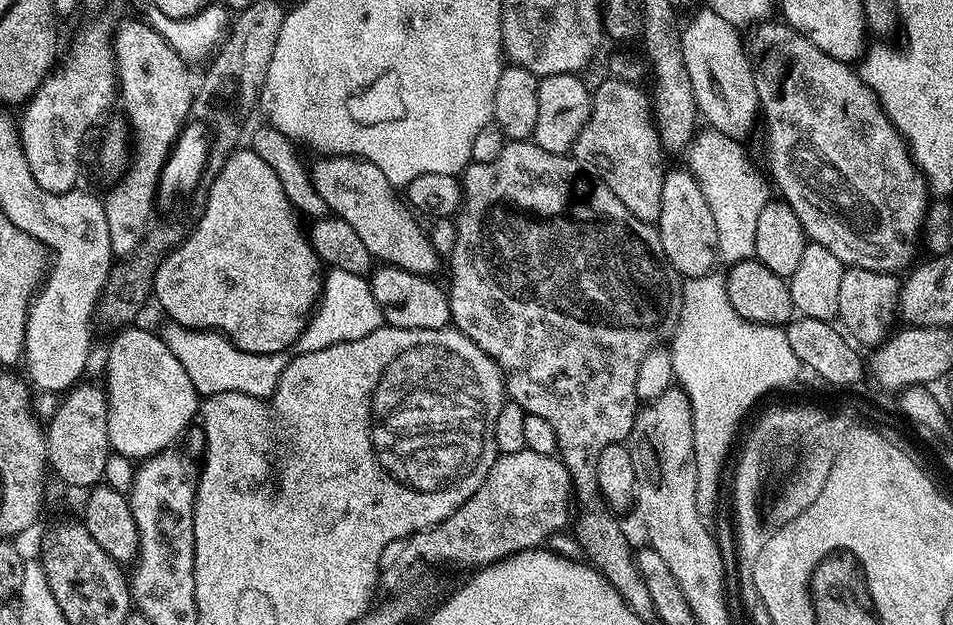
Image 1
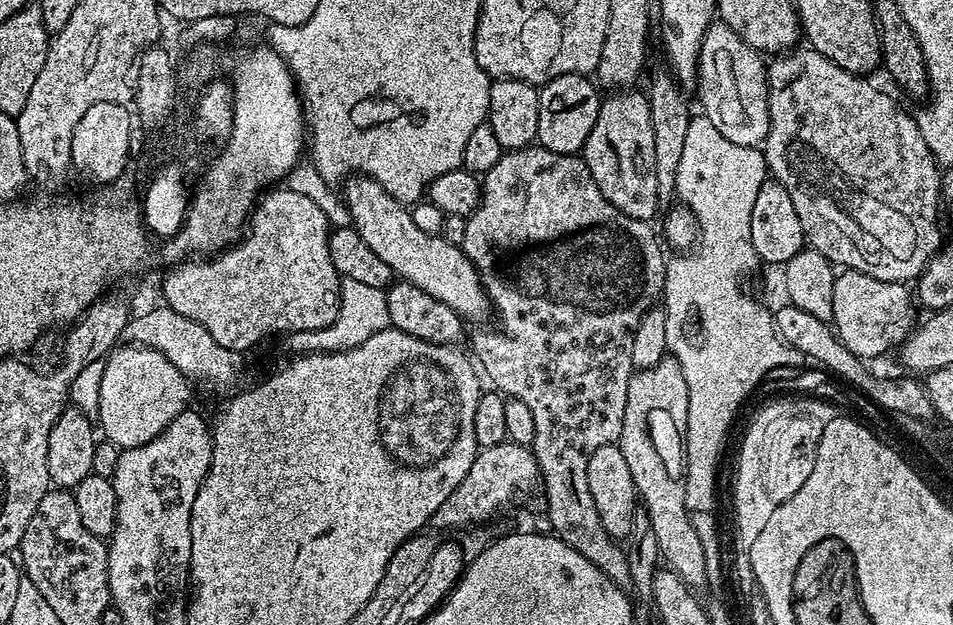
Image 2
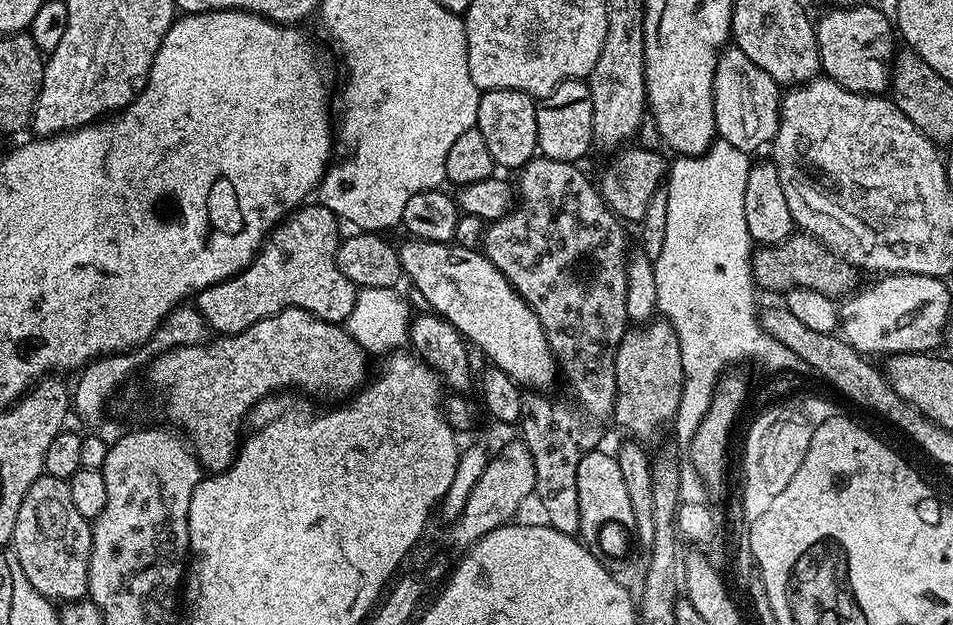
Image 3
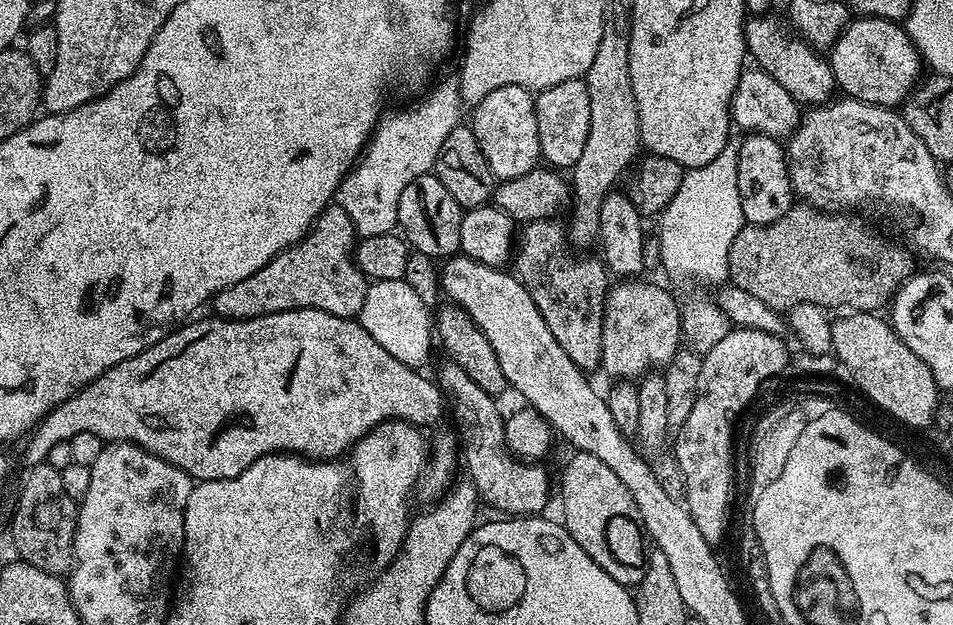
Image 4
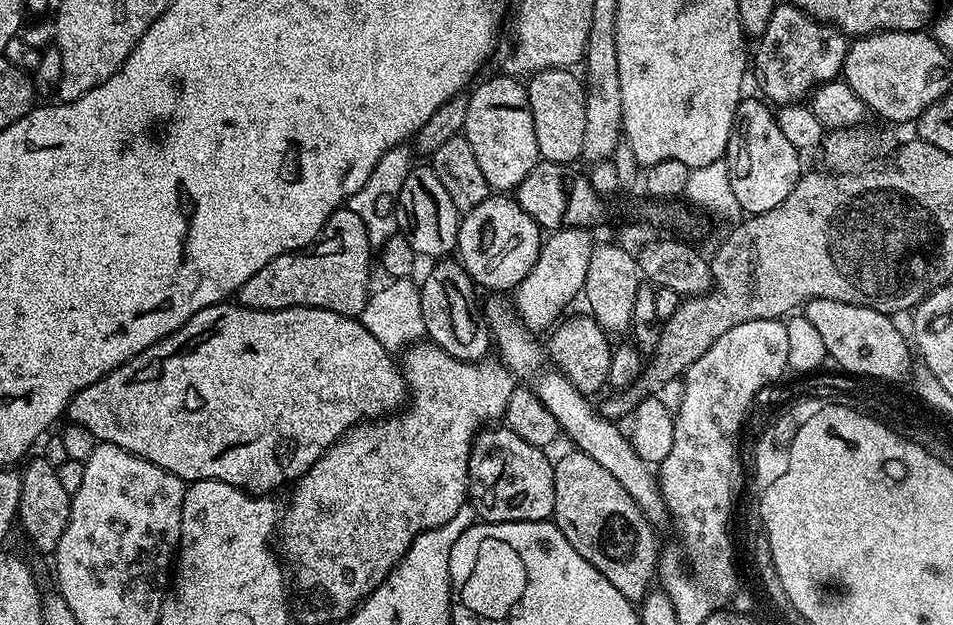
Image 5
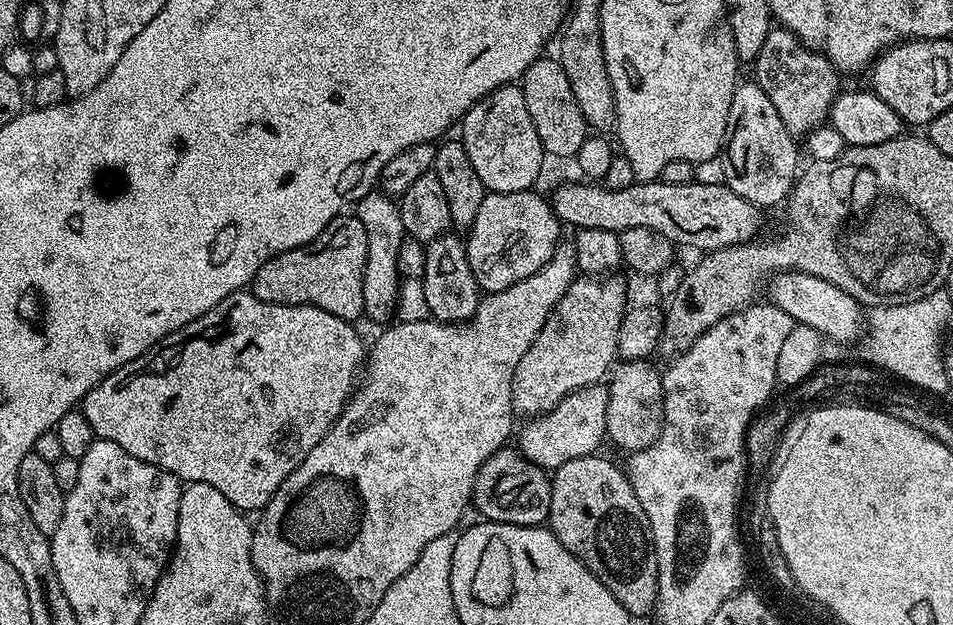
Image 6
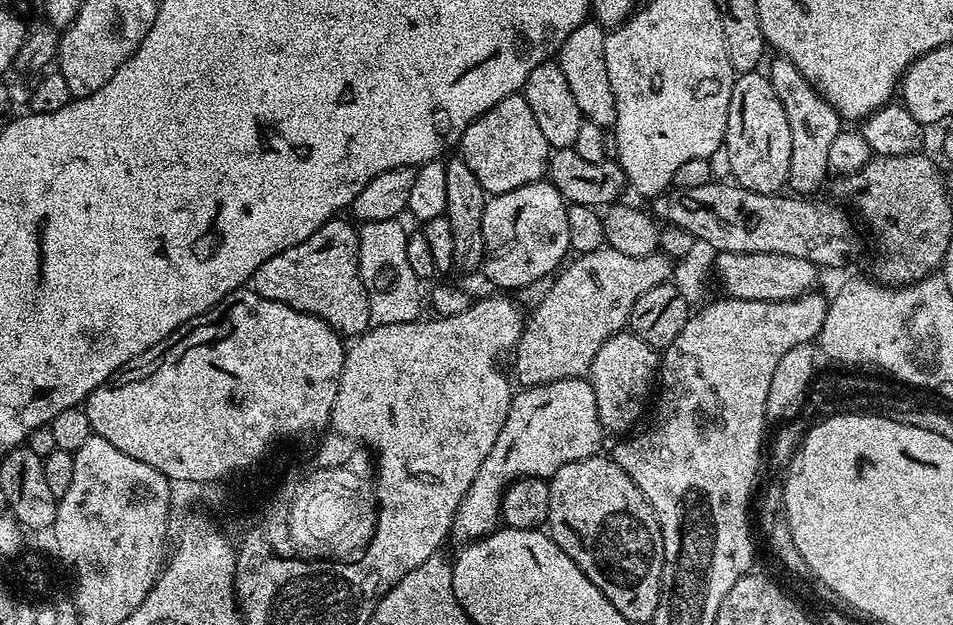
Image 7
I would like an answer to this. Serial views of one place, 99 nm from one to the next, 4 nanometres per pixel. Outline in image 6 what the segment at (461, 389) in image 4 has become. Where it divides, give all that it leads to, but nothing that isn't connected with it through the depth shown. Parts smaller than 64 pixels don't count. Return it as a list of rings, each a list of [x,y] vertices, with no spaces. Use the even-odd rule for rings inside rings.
[[[505,446],[497,450],[478,470],[472,504],[481,512],[485,521],[514,526],[543,525],[550,514],[552,481],[549,473],[526,459],[515,447]]]

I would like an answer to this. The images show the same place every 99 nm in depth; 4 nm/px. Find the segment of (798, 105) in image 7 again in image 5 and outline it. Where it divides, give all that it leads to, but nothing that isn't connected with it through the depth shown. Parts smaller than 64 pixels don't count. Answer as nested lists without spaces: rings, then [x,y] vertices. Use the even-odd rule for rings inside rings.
[[[791,2],[777,3],[770,23],[754,44],[754,72],[756,68],[763,99],[776,106],[807,101],[819,84],[843,73],[849,43],[849,37],[834,25],[816,20]]]

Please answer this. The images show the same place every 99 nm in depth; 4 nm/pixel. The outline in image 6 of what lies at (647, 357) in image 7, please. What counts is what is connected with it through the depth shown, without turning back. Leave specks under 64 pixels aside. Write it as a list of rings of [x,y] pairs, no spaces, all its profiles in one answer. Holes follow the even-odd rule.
[[[629,360],[613,367],[609,382],[609,398],[606,410],[607,439],[627,453],[645,449],[657,441],[664,425],[663,377],[651,365],[651,361]]]

